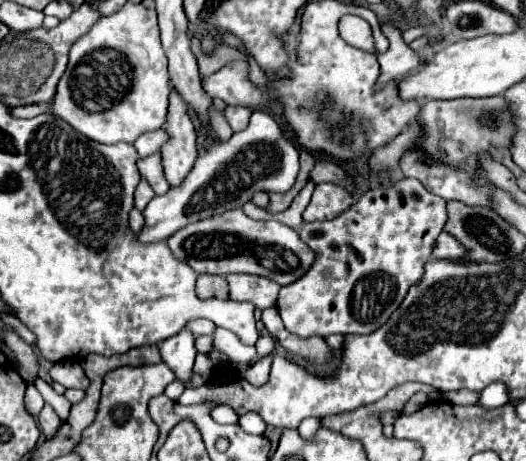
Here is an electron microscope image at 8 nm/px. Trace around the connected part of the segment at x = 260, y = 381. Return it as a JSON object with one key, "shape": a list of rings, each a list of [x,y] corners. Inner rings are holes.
{"shape":[[[271,355],[263,357],[263,359],[249,367],[244,374],[244,378],[255,387],[264,385],[269,378],[272,360],[273,357]]]}

